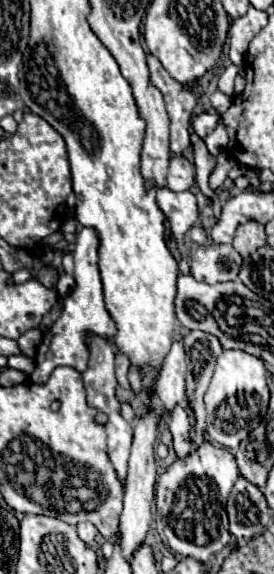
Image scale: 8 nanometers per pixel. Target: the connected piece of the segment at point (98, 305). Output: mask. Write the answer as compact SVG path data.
M81 228L81 232L77 234L77 240L75 240L75 288L65 298L59 320L45 332L43 342L37 348L35 370L31 374L31 382L35 382L35 384L45 384L57 366L75 368L75 364L77 364L79 366L77 370L85 370L89 364L89 344L87 344L89 334L101 336L107 342L113 342L113 338L117 334L115 322L113 322L111 314L107 312L105 300L103 300L101 276L99 276L99 268L97 268L97 244L99 244L99 240L97 240L97 234L93 232L93 228Z

